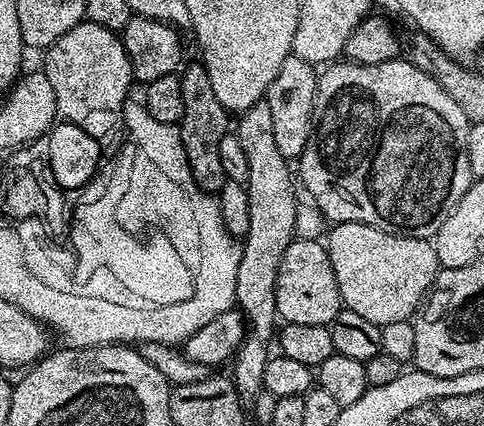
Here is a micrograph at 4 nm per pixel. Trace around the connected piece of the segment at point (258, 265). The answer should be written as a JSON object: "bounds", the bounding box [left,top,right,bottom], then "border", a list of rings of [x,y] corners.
{"bounds":[229,102,300,405],"border":[[[267,102],[249,105],[238,119],[239,124],[236,127],[234,124],[233,133],[237,141],[241,141],[241,149],[249,160],[249,177],[245,184],[249,197],[249,233],[241,239],[234,302],[242,311],[248,328],[239,352],[235,354],[235,368],[229,372],[229,378],[244,404],[251,405],[264,390],[265,365],[277,335],[277,273],[285,249],[289,249],[291,240],[297,235],[295,222],[300,200],[295,199],[297,183],[293,178],[292,164],[281,157],[277,140],[273,138],[273,116]]]}

